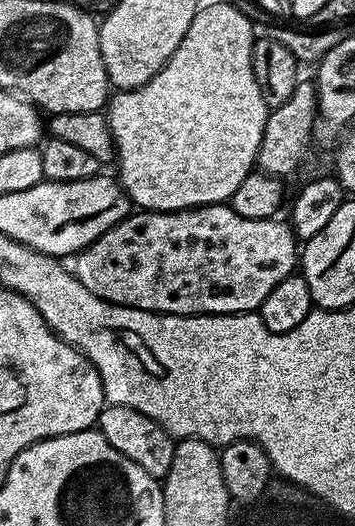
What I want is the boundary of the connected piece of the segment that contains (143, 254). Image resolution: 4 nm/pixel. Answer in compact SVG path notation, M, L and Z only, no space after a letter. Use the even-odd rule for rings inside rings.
M229 203L171 213L134 211L77 254L72 261L72 272L92 295L149 313L175 313L178 317L253 313L261 310L264 299L278 284L295 276L300 265L300 242L289 224L278 220L244 219L244 215L236 215Z

